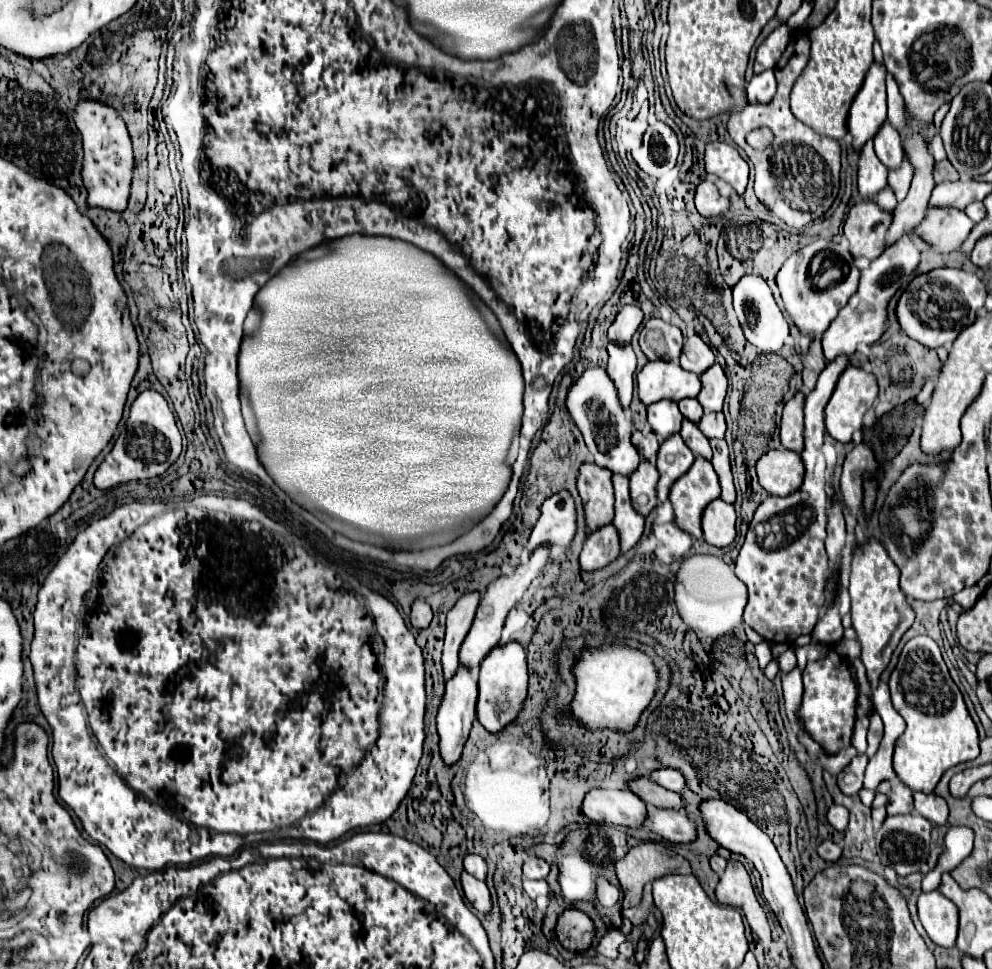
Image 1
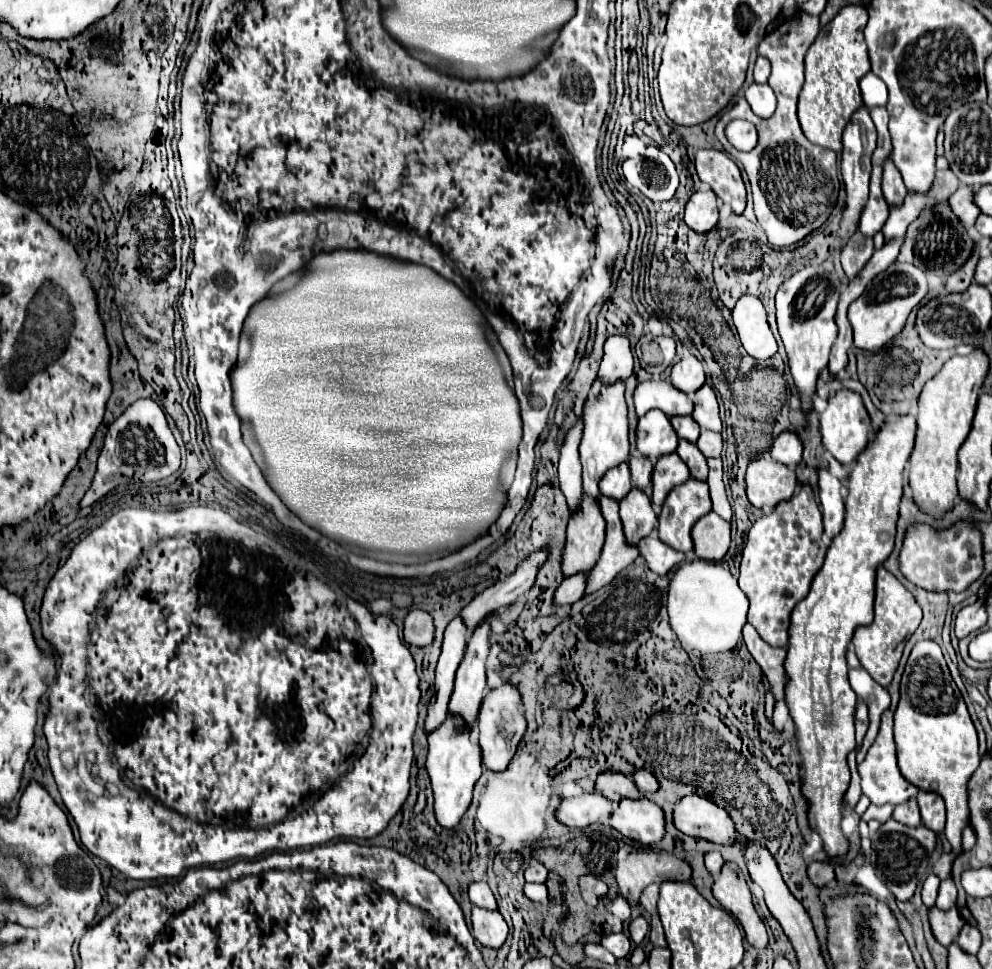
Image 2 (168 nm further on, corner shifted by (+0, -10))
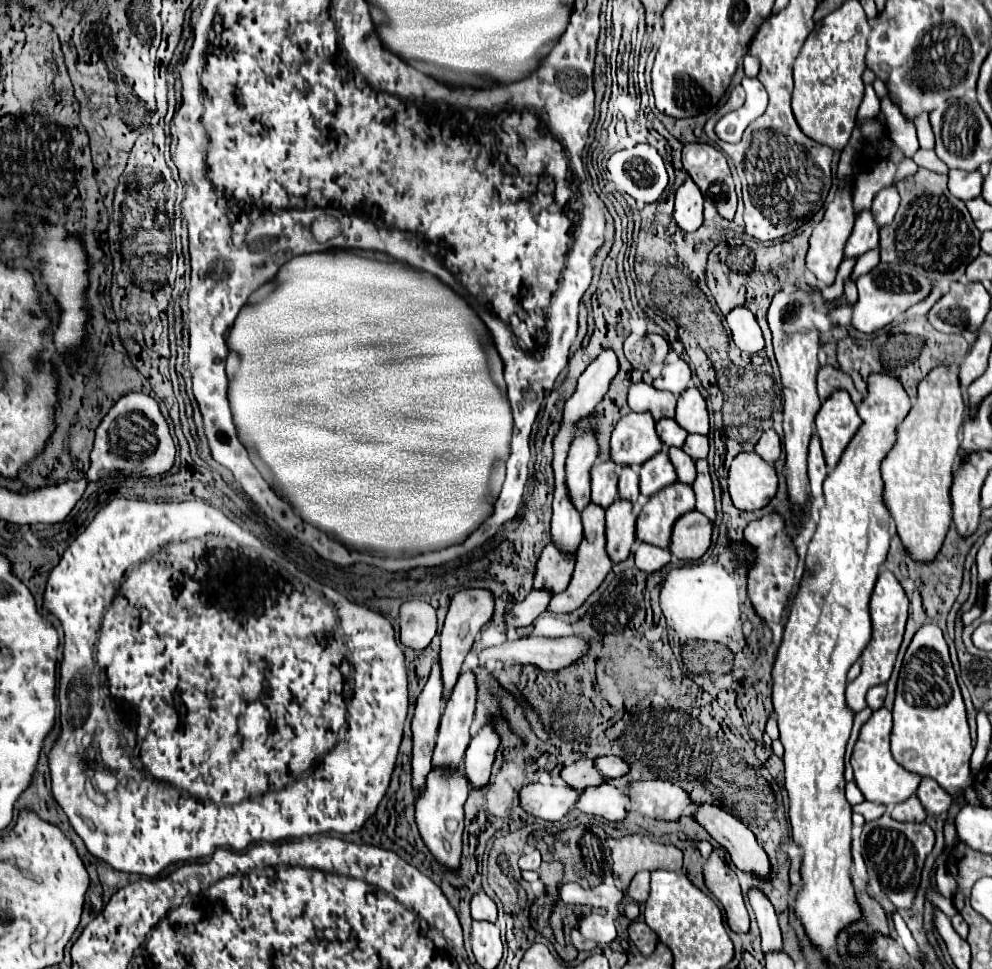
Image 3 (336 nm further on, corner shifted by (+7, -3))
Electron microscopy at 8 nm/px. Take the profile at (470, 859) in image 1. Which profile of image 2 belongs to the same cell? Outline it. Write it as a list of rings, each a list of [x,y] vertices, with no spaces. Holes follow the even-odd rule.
[[[474,882],[470,886],[470,900],[474,906],[486,908],[486,910],[496,910],[496,898],[486,882]]]

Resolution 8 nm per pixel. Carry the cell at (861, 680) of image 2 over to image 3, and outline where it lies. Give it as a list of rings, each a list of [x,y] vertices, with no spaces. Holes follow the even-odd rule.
[[[875,685],[867,691],[867,705],[875,711],[879,707],[883,707],[883,699],[885,699],[885,685]]]

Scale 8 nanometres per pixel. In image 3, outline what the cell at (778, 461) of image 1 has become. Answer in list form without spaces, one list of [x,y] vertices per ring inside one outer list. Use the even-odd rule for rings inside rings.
[[[739,453],[729,469],[729,493],[739,511],[757,511],[765,507],[777,493],[779,477],[775,465],[765,463],[757,453]]]

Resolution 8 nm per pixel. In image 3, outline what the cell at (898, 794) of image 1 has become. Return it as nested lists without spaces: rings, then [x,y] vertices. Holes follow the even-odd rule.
[[[913,795],[913,797],[909,797],[907,801],[897,803],[897,805],[891,809],[891,817],[897,819],[897,821],[913,821],[913,823],[921,823],[921,821],[925,821],[927,811],[921,807],[919,799]]]

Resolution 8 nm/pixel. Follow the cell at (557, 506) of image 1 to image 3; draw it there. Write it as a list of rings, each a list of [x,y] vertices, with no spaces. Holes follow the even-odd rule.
[[[463,589],[455,593],[449,605],[449,613],[445,617],[445,625],[441,631],[441,669],[443,669],[443,685],[445,685],[445,695],[449,695],[453,683],[457,681],[457,675],[461,673],[463,659],[467,651],[473,647],[475,635],[481,631],[485,623],[491,621],[493,617],[493,593],[489,589]]]

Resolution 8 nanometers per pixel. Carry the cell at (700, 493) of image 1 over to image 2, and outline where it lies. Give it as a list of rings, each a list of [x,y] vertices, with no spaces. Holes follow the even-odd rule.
[[[690,478],[668,494],[658,516],[658,538],[678,552],[692,550],[690,530],[698,518],[710,512],[708,484]]]

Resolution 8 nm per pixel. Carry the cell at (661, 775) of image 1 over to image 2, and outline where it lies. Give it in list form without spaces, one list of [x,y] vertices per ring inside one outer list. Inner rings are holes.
[[[644,768],[636,770],[636,772],[632,774],[632,780],[636,782],[636,786],[638,786],[638,790],[640,790],[642,794],[652,794],[652,792],[658,790],[658,780],[656,780],[656,776],[654,776],[652,772],[644,770]]]

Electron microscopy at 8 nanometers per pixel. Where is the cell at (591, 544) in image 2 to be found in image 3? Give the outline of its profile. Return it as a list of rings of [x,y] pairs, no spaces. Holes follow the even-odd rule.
[[[553,541],[543,549],[539,563],[537,563],[537,575],[533,589],[549,589],[551,593],[561,593],[569,585],[571,573],[573,573],[575,553],[561,551]]]

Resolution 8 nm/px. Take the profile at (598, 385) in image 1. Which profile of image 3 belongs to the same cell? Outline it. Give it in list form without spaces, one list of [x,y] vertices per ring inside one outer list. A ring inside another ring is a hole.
[[[613,461],[599,463],[593,467],[591,471],[591,501],[593,503],[607,509],[617,499],[617,477],[619,477],[617,471],[619,471],[619,465]]]

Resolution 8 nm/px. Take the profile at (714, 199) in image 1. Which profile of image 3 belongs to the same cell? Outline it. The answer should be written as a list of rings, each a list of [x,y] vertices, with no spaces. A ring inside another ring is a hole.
[[[687,179],[675,193],[673,219],[683,231],[697,231],[703,223],[703,195],[693,179]]]

